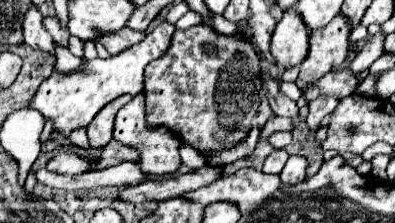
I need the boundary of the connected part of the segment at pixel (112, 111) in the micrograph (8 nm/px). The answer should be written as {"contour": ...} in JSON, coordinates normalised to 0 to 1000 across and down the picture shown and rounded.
{"contour":[[[306,426],[296,444],[286,444],[271,480],[261,480],[251,498],[251,516],[225,552],[220,570],[220,605],[225,605],[225,641],[230,659],[266,659],[281,623],[286,623],[286,543],[296,498],[322,471],[332,453],[332,426]]]}

